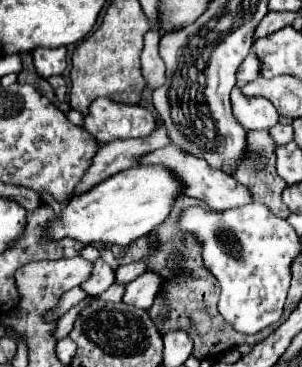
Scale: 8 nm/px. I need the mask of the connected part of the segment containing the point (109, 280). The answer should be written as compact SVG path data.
M96 259L92 263L92 273L90 277L80 285L88 295L96 297L100 293L104 293L110 285L114 283L114 271L108 267L108 263L104 263L102 259Z

